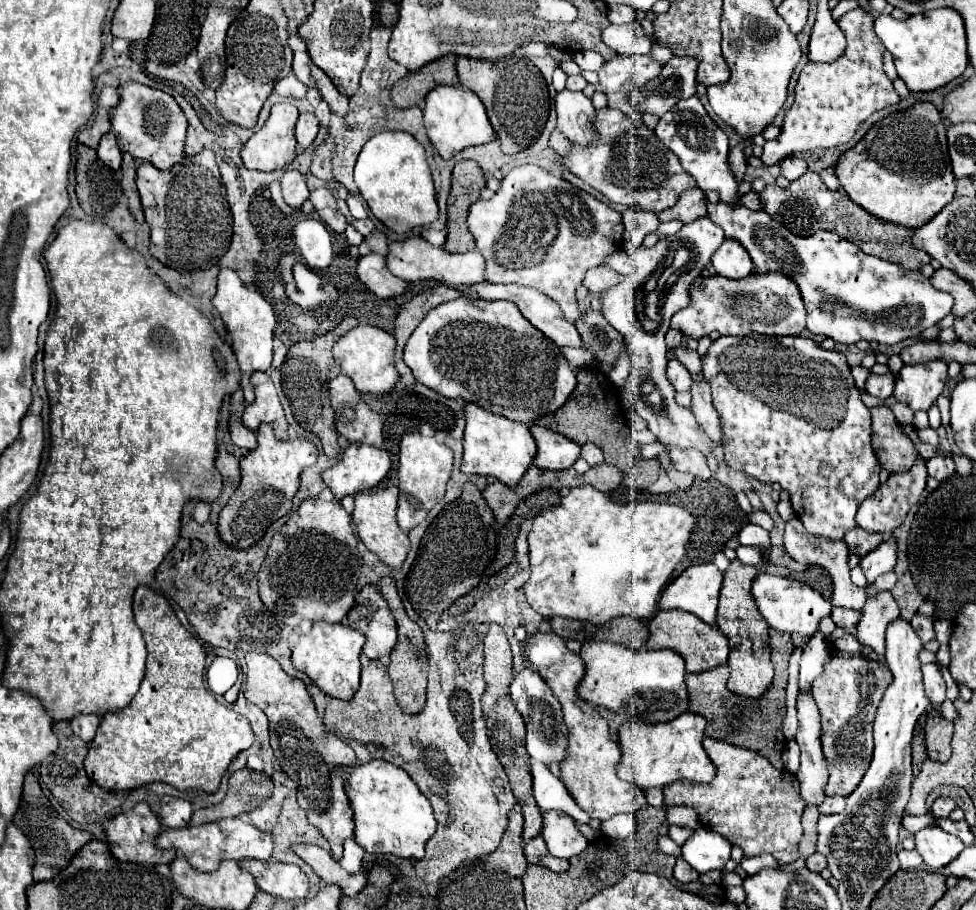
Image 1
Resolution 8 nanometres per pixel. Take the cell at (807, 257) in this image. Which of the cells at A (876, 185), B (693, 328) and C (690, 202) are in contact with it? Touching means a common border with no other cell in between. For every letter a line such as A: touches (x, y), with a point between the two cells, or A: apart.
A: apart
B: touches (796, 286)
C: touches (706, 208)

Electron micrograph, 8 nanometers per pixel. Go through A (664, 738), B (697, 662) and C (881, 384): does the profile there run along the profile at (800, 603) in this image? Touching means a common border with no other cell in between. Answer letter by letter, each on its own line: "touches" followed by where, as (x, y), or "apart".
A: apart
B: apart
C: apart

